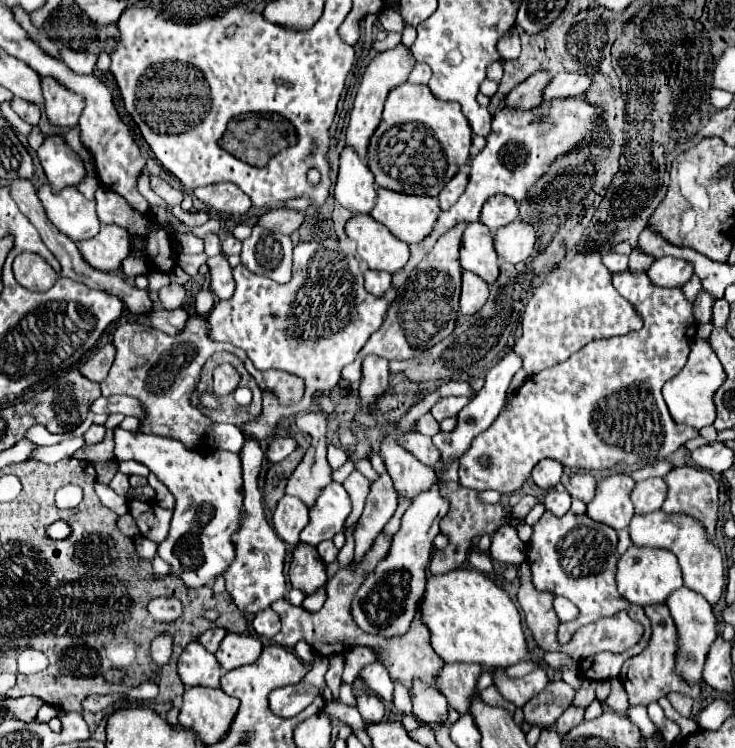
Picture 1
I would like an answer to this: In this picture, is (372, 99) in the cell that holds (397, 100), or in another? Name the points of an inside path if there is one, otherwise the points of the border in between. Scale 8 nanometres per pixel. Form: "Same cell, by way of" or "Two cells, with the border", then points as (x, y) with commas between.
Two cells, with the border (366, 159), (371, 136), (374, 135), (381, 121), (388, 93), (393, 88), (408, 81)

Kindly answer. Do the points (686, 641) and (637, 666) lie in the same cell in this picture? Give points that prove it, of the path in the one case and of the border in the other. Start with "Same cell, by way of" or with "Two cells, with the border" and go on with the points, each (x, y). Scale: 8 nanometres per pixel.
Two cells, with the border (666, 604), (669, 607), (677, 629), (675, 672), (680, 677), (683, 677), (687, 684), (702, 687)

